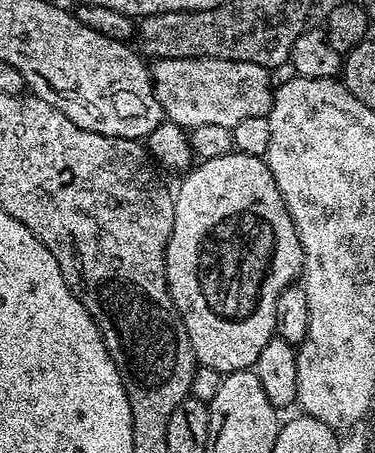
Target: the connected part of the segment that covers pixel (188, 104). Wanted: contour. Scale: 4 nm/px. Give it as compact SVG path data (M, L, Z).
M165 58L150 64L152 85L164 115L185 130L194 126L238 126L245 118L267 116L274 83L269 69L254 62L222 58Z

